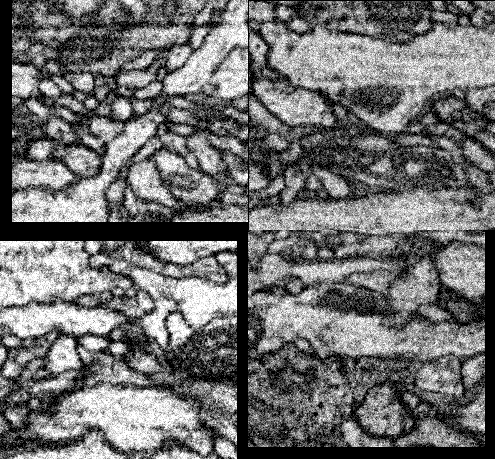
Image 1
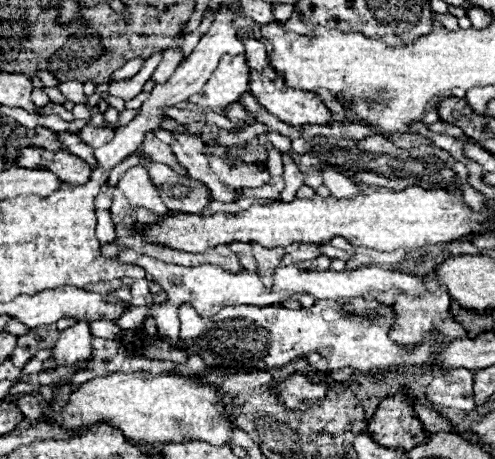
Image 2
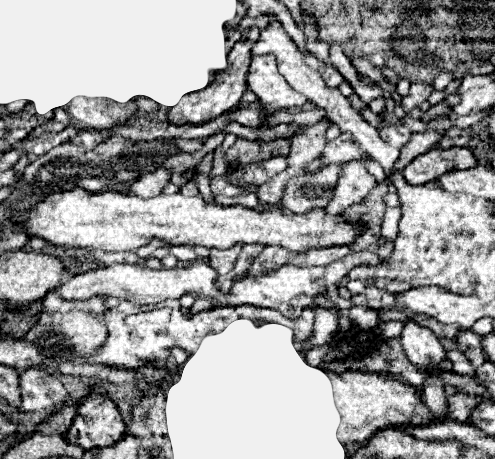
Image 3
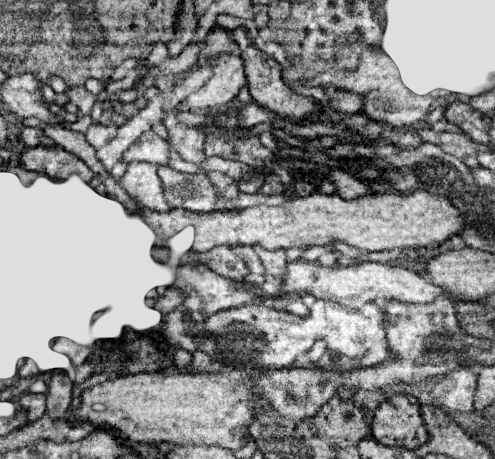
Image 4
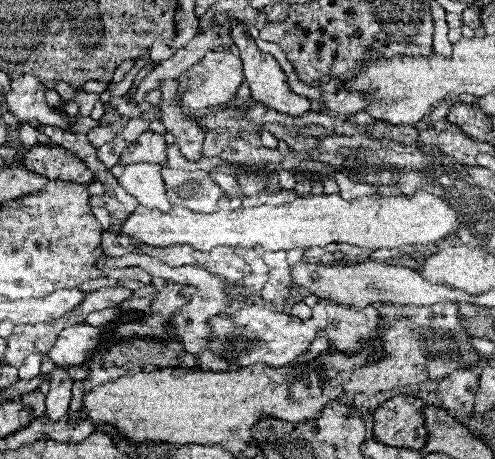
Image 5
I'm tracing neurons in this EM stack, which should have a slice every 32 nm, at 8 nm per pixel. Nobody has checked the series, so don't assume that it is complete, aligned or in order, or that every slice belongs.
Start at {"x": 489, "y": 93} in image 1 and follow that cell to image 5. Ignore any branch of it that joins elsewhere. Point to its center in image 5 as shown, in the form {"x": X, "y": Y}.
{"x": 491, "y": 105}

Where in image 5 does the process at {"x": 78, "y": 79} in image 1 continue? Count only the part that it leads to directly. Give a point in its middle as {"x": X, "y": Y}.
{"x": 87, "y": 102}

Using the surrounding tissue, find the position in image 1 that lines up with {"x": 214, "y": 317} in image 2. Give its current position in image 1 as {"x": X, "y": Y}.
{"x": 203, "y": 328}

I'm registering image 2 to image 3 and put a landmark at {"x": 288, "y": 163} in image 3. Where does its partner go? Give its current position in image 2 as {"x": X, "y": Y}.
{"x": 206, "y": 163}

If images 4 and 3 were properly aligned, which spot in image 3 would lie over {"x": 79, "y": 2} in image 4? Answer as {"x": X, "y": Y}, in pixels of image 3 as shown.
{"x": 415, "y": 2}

